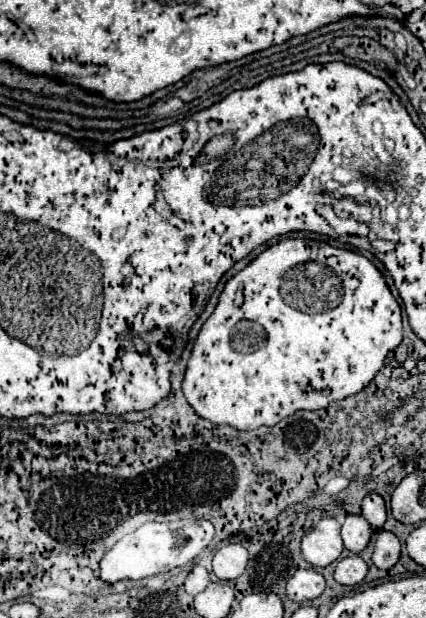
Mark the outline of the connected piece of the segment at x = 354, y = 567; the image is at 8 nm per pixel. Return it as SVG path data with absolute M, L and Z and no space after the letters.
M350 555L346 559L340 559L340 563L334 569L334 579L342 585L358 585L368 573L368 565L360 555Z

